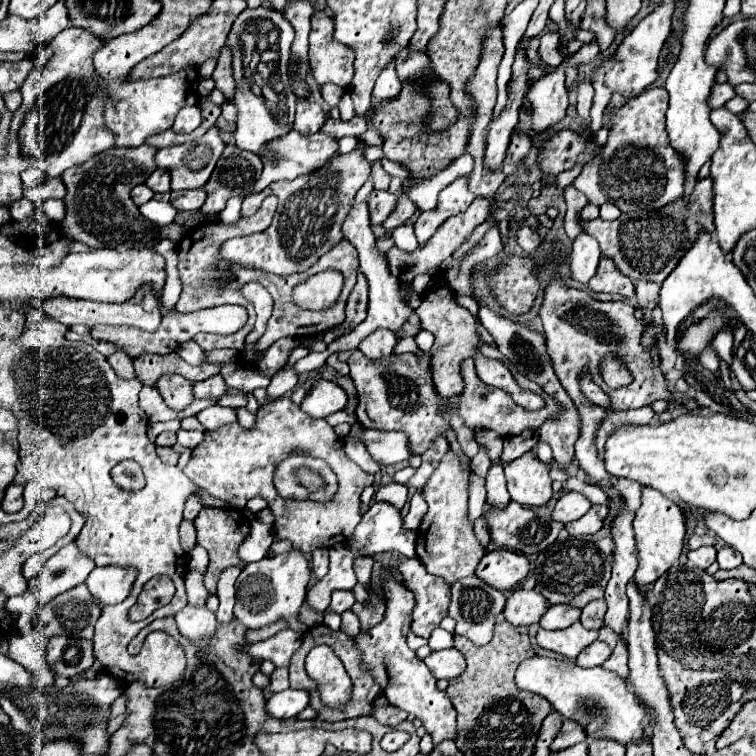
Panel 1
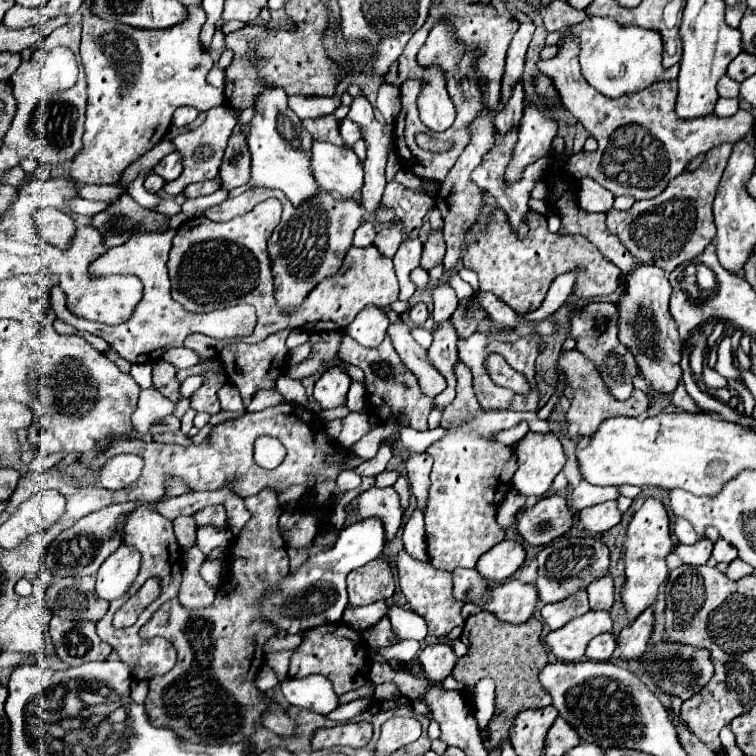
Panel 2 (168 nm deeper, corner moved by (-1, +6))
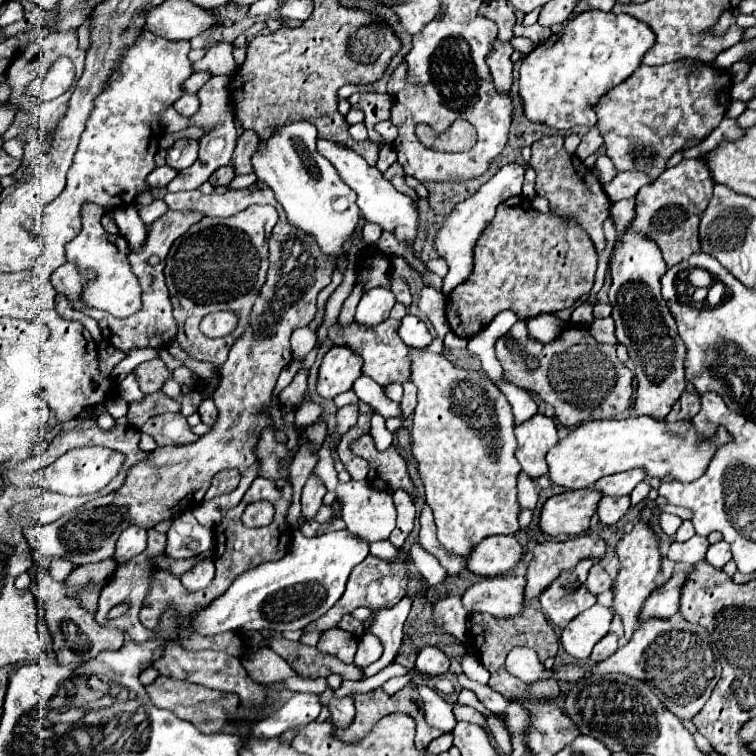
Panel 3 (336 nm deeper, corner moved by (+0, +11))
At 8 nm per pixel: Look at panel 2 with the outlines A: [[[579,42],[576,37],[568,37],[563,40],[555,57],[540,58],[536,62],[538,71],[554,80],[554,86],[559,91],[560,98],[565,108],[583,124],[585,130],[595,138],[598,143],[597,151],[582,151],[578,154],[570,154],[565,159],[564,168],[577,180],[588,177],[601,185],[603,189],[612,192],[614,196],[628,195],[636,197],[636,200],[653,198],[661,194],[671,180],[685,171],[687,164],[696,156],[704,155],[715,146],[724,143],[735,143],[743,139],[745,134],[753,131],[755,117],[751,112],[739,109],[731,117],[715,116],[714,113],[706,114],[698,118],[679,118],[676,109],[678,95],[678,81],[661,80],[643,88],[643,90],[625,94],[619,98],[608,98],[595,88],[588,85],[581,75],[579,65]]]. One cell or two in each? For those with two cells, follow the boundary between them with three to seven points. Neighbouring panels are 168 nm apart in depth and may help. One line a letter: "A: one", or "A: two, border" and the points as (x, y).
A: one

